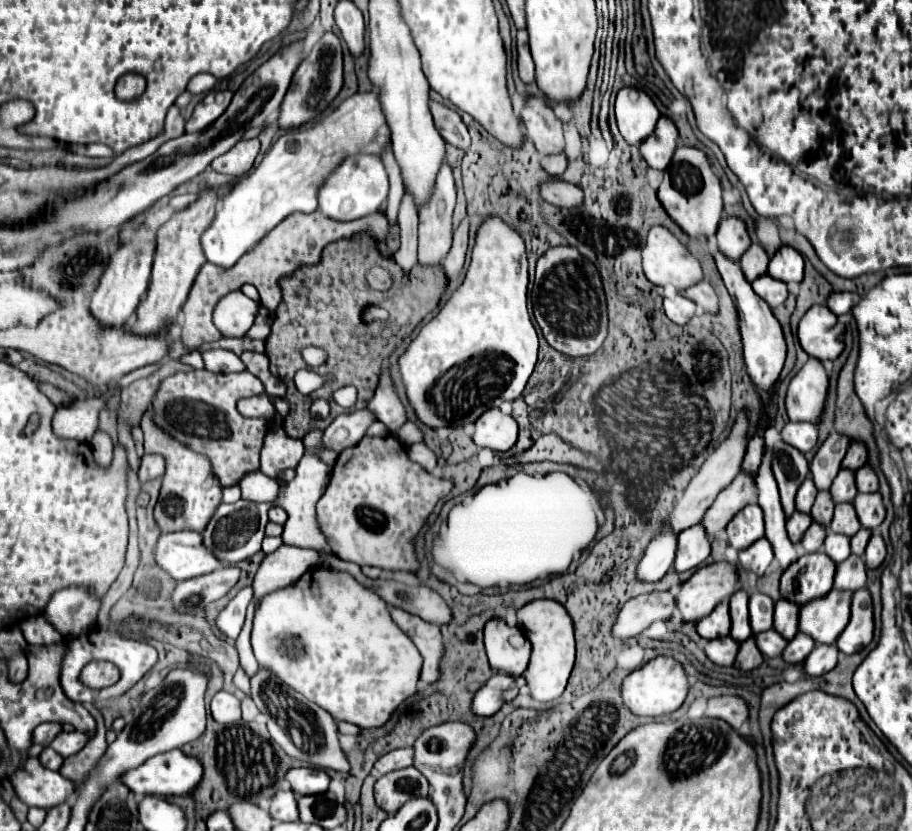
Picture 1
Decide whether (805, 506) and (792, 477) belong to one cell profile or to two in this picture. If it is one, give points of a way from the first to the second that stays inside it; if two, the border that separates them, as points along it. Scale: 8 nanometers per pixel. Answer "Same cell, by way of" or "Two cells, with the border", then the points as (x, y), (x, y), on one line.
Two cells, with the border (797, 510), (795, 506), (795, 498), (798, 489), (800, 489), (802, 483), (810, 476)

